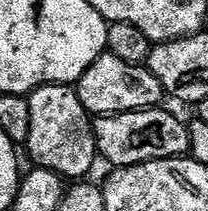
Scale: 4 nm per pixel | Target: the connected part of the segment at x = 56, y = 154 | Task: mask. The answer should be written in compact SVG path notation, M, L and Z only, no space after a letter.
M41 85L28 94L31 107L31 127L27 150L33 156L34 166L55 171L62 179L85 179L93 169L93 164L99 161L97 140L93 134L91 115L83 107L76 88L73 85Z

